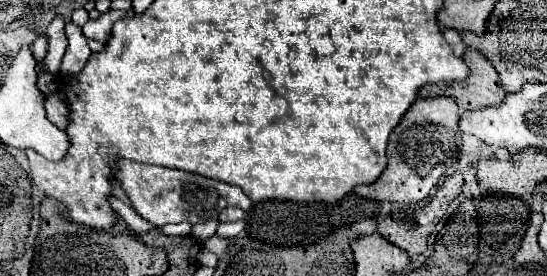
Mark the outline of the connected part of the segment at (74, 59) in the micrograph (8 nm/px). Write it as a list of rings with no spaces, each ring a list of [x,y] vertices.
[[[66,22],[66,38],[68,38],[68,48],[62,58],[60,72],[66,76],[72,76],[84,68],[92,50],[86,44],[86,36],[82,34],[82,28],[76,26],[74,22]]]

